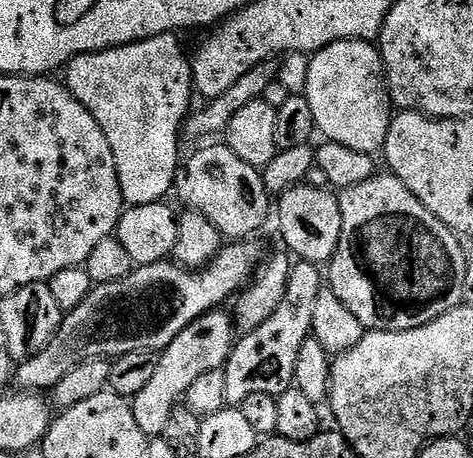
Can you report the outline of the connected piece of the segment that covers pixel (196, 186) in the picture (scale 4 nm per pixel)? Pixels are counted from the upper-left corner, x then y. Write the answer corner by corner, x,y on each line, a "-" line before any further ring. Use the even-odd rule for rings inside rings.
228,147
206,148
195,154
181,169
176,181
176,196
186,203
185,207
192,212
198,212
223,237
234,242
242,242
250,236
266,220
266,215
272,212
272,196
266,191
266,184
262,180
262,172
257,168
248,166
-
196,168
200,170
196,174
-
216,168
216,174
212,174

